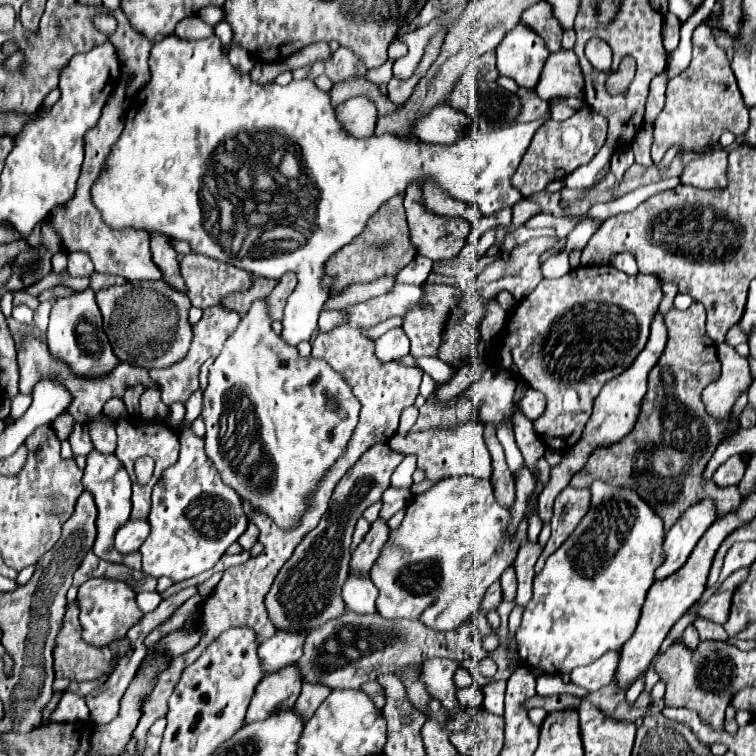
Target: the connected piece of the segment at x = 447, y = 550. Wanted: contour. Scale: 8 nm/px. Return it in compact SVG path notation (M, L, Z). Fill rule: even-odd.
M452 476L436 482L430 490L416 494L412 504L406 510L406 518L402 520L400 528L390 534L378 562L374 564L370 578L380 590L380 596L376 600L378 612L384 618L398 620L418 618L426 606L430 606L444 586L452 584L454 578L464 578L464 572L469 567L479 567L500 548L504 542L506 530L508 530L510 512L504 510L492 492L492 482L488 478L476 478L476 476Z

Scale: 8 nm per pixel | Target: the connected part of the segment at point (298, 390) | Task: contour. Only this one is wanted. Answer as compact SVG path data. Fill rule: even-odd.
M260 298L256 300L250 310L246 312L246 316L240 320L236 332L228 338L224 352L214 360L214 364L210 366L210 382L208 388L204 390L204 410L202 410L202 418L206 422L206 454L214 460L216 470L222 474L222 480L232 486L244 500L250 500L252 506L264 510L278 526L282 528L294 528L300 520L300 516L306 510L306 502L310 492L316 488L318 480L324 476L324 472L336 462L336 458L340 458L346 450L346 444L358 424L358 412L360 412L360 402L356 400L356 396L352 394L350 386L346 384L346 380L334 372L324 360L318 358L300 358L300 354L296 352L296 348L284 344L284 340L272 330L272 320L268 316L268 300Z

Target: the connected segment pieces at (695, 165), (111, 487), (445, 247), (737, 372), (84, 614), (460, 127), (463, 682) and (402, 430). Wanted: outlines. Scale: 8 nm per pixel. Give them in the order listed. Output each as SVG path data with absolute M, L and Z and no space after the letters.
M712 150L688 162L688 166L680 176L680 182L684 185L704 188L704 190L724 188L726 186L726 156L728 152L724 150Z
M92 450L88 454L88 464L84 468L84 478L82 478L82 484L88 492L94 494L94 500L96 500L96 506L98 506L98 520L96 520L96 526L98 526L98 538L94 542L94 548L92 552L104 560L110 560L110 562L120 562L120 564L126 564L128 568L132 570L141 570L142 557L139 551L128 556L116 552L114 548L114 535L116 530L126 524L128 516L130 516L130 476L124 468L124 464L120 464L120 460L116 458L116 454L102 454L98 450Z
M410 184L406 198L404 198L404 208L406 208L406 216L408 216L408 226L410 226L410 240L412 240L414 248L418 250L418 254L428 256L434 262L454 258L466 244L466 236L470 234L470 224L464 218L432 214L430 210L424 208L422 194L424 194L424 190L420 188L420 184Z
M720 344L718 356L720 356L724 370L716 382L704 388L702 400L704 400L704 406L708 408L708 414L724 424L732 412L734 402L752 384L752 376L750 376L748 360L738 356L732 346Z
M90 578L78 590L80 624L84 628L84 640L94 646L106 646L116 638L126 636L128 628L142 618L142 610L136 606L136 592L132 586L110 578Z
M442 104L414 124L414 132L422 142L440 142L450 146L468 132L468 124L470 118L464 112L456 112L456 108Z
M458 668L458 670L455 672L454 682L456 684L456 687L459 689L470 687L474 683L473 678L464 668Z
M410 406L410 408L406 408L406 410L402 412L402 416L400 416L398 434L408 434L408 430L414 426L416 418L418 418L418 408L416 408L416 406Z

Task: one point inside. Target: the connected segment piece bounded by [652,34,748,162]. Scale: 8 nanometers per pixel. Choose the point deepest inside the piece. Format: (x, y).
(702, 102)

